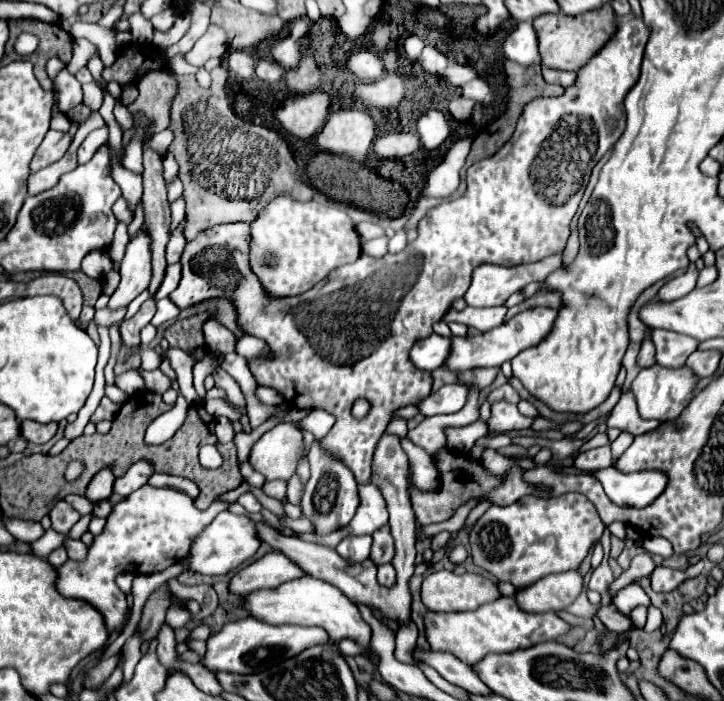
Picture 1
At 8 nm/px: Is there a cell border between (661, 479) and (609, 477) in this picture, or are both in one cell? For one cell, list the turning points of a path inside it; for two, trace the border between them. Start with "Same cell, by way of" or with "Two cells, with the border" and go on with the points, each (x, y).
Same cell, by way of (644, 477)

